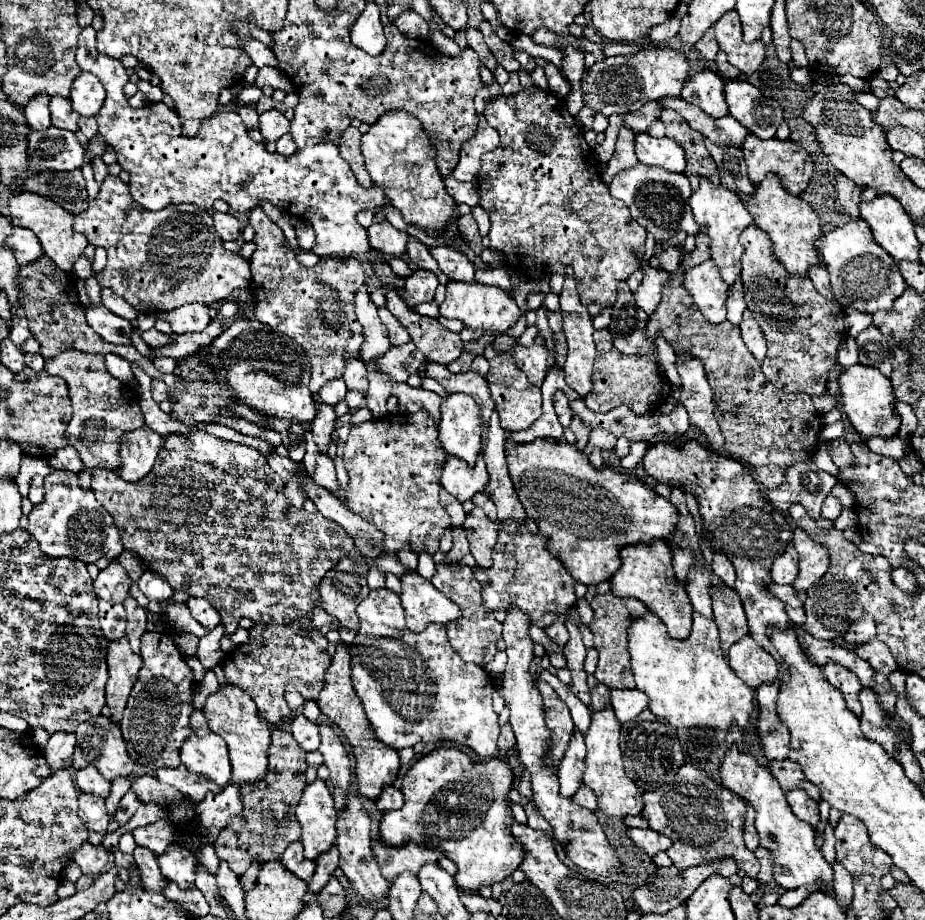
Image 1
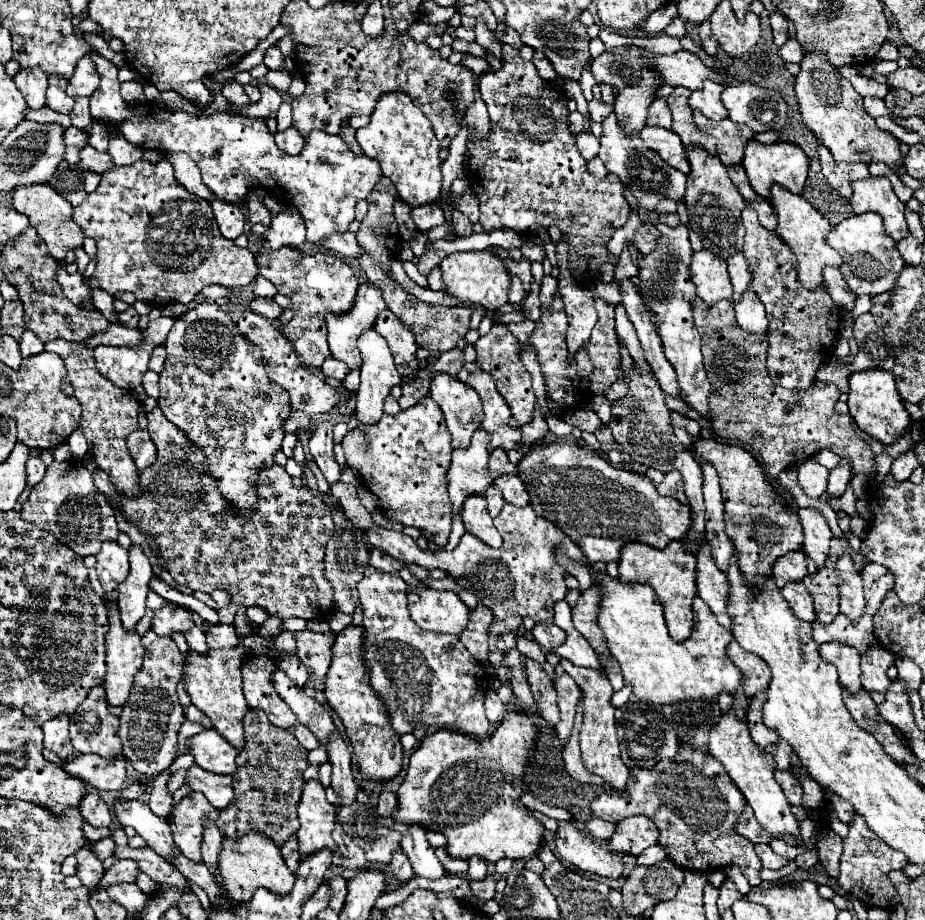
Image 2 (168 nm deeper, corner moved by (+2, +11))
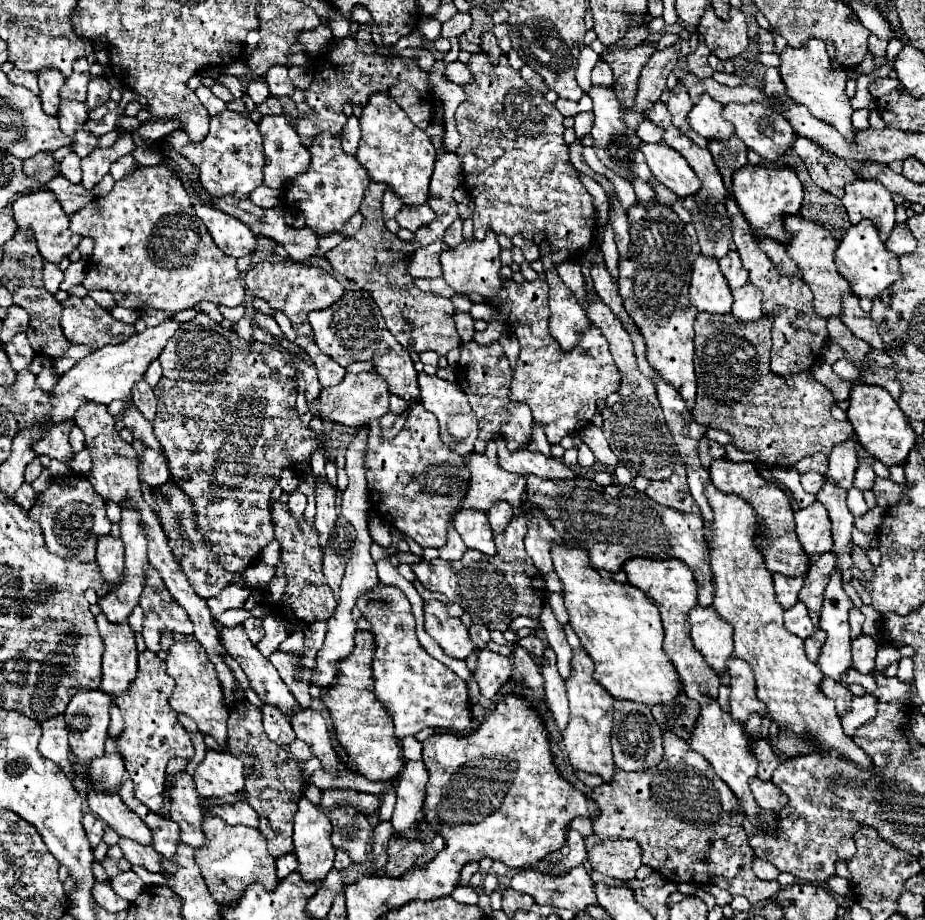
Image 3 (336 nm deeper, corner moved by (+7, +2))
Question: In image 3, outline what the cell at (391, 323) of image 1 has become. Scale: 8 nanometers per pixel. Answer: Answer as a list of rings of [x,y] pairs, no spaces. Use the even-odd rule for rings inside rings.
[[[384,330],[380,346],[374,352],[374,370],[386,380],[390,392],[404,398],[406,402],[418,400],[418,372],[414,370],[414,362],[410,358],[410,352],[402,348],[402,344]]]

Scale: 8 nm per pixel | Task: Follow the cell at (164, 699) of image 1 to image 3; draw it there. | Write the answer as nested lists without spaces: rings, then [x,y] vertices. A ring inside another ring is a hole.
[[[146,650],[138,654],[138,676],[132,682],[130,690],[116,698],[116,706],[124,718],[124,732],[114,738],[118,752],[126,764],[126,770],[134,782],[136,798],[146,804],[150,810],[162,814],[162,792],[166,782],[166,764],[174,756],[192,758],[194,746],[190,734],[182,728],[176,718],[174,708],[170,708],[170,694],[174,690],[174,678],[168,676],[164,660],[160,660],[154,652]]]

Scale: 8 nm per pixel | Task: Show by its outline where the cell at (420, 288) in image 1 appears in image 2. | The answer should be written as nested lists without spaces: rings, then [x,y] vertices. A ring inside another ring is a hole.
[[[425,251],[425,255],[419,257],[417,267],[419,267],[419,271],[421,271],[423,275],[429,275],[431,269],[437,267],[439,263],[441,263],[441,255],[439,255],[437,251]]]

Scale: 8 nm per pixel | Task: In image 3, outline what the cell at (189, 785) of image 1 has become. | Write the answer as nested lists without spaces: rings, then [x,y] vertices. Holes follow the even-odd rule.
[[[234,802],[234,804],[218,804],[218,806],[204,806],[208,814],[222,818],[226,824],[244,824],[244,826],[258,826],[258,814],[248,802]]]

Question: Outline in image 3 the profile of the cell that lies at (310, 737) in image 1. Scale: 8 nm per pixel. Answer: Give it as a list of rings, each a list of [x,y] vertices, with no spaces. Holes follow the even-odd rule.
[[[294,740],[294,742],[288,746],[288,750],[292,752],[292,756],[294,756],[298,762],[306,762],[306,760],[312,758],[310,748],[308,748],[306,742],[302,742],[302,740]]]

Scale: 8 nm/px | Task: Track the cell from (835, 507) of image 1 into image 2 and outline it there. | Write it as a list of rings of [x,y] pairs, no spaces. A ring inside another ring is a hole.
[[[841,459],[841,461],[839,461],[839,465],[837,465],[835,469],[831,469],[831,471],[829,471],[829,485],[827,485],[827,493],[835,495],[835,497],[843,495],[843,491],[847,489],[847,485],[849,485],[851,477],[853,477],[853,467],[851,467],[851,463],[849,463],[847,459]]]

